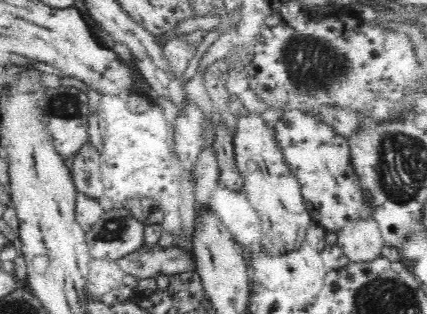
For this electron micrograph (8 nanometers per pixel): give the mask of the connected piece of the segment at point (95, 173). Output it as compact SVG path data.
M86 144L75 155L75 164L71 179L79 192L85 192L97 199L105 199L104 188L100 179L99 154L95 146Z

